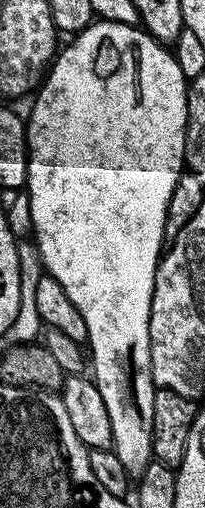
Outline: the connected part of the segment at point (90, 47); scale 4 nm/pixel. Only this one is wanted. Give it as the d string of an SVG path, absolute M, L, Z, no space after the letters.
M98 19L71 41L74 42L55 56L44 80L37 86L38 98L35 99L34 106L30 109L30 117L28 116L26 121L26 147L30 158L24 193L25 196L30 196L30 225L34 228L32 241L38 246L43 270L52 279L56 279L60 287L64 287L64 295L68 295L76 311L84 315L84 323L88 327L86 341L88 346L90 345L91 355L94 356L92 379L98 384L100 396L104 398L104 407L108 407L108 420L112 423L112 448L114 454L120 459L120 463L124 465L127 476L136 479L142 474L144 467L150 465L154 455L152 451L152 399L155 385L154 373L150 369L150 308L152 307L154 276L164 252L168 199L172 199L172 191L184 172L188 79L184 71L180 71L180 63L174 57L173 52L138 25L125 25Z

